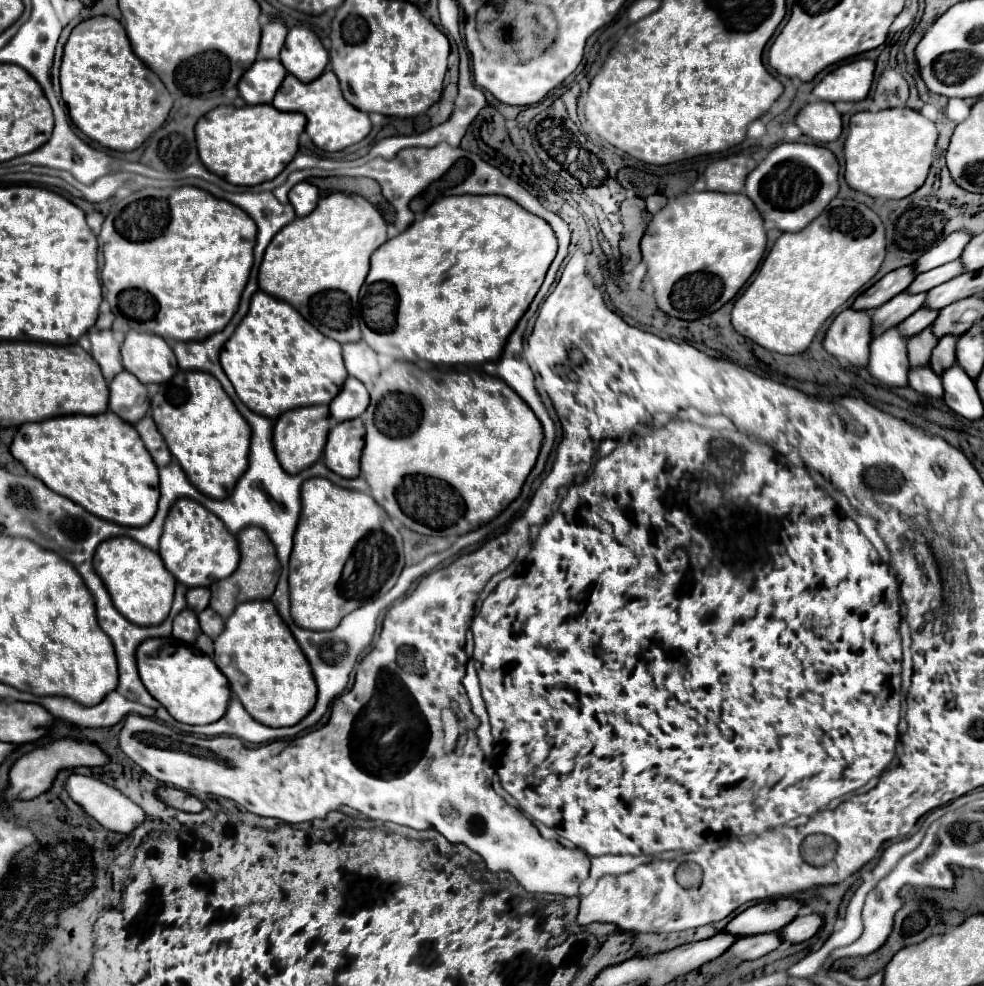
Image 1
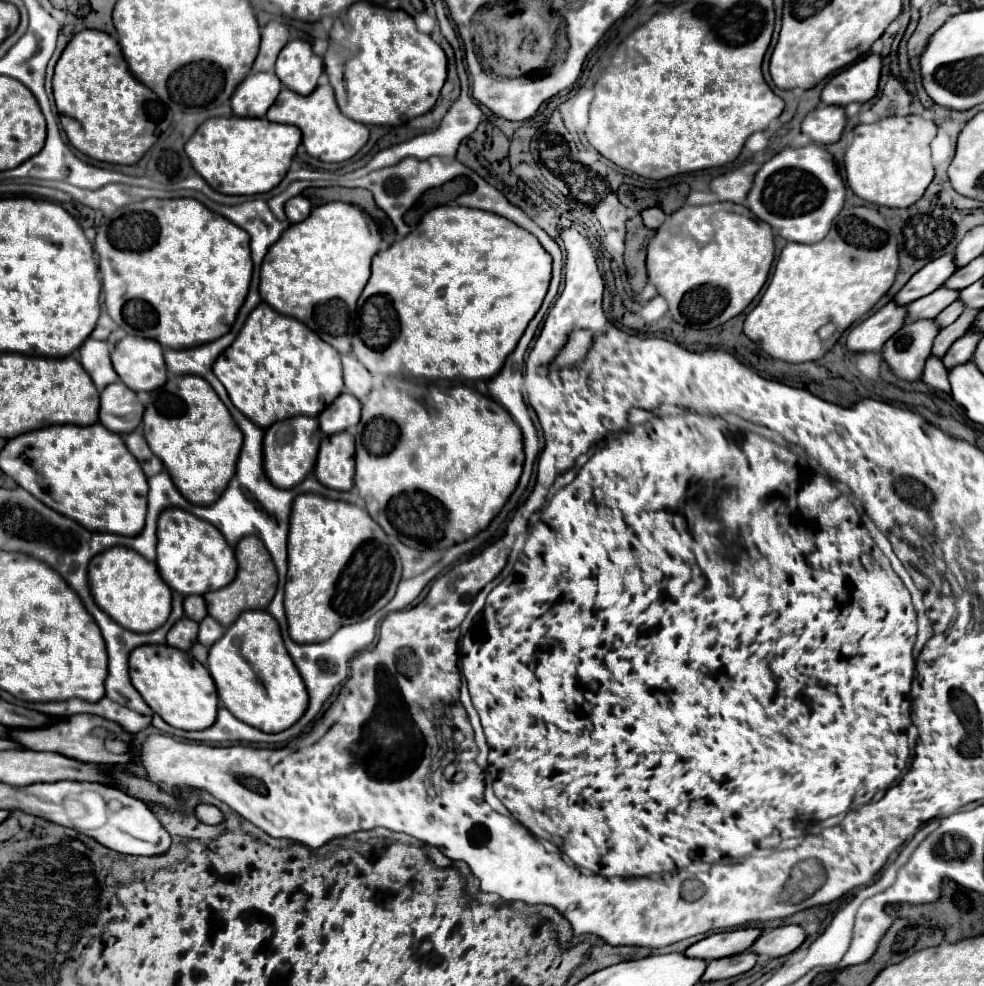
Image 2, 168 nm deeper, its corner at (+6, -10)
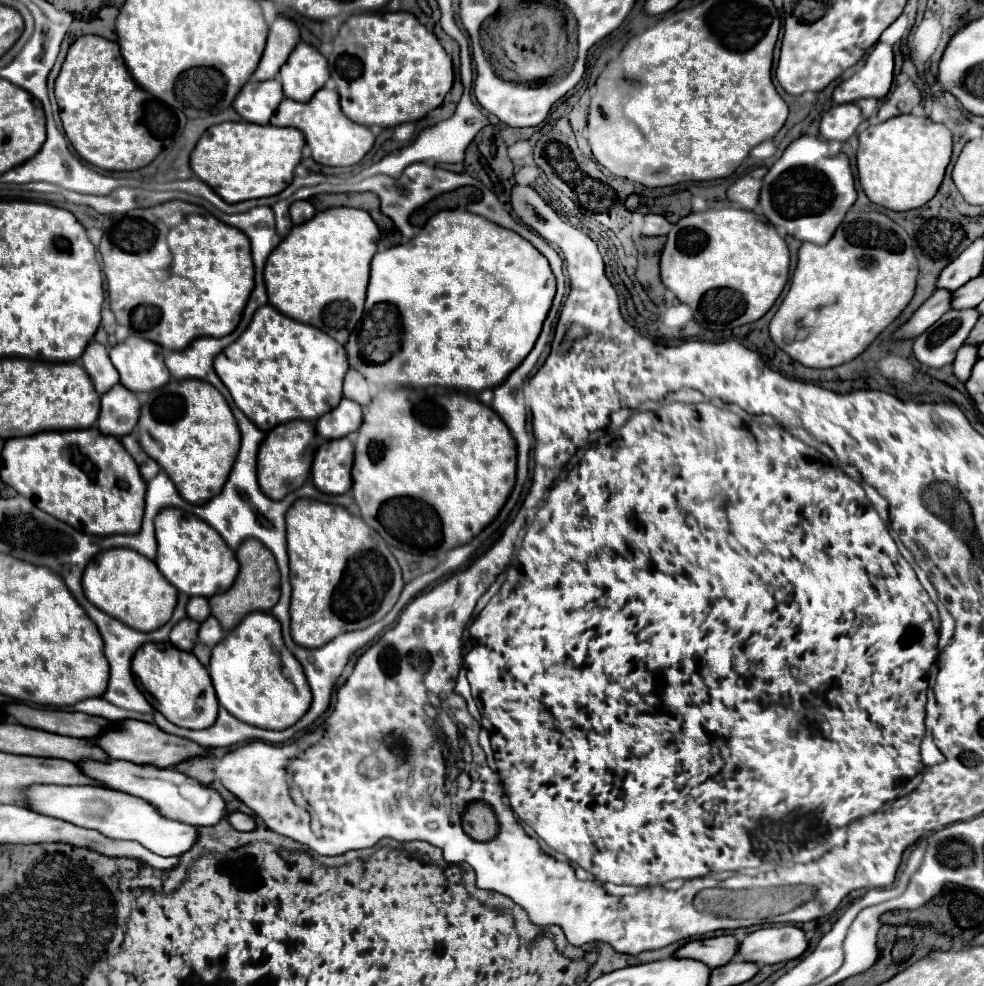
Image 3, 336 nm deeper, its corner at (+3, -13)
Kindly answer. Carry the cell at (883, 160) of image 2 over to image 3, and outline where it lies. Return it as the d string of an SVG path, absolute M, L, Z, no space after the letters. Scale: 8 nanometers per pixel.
M903 114L877 126L865 126L859 132L857 148L859 184L867 198L877 206L895 212L921 208L935 196L945 176L951 146L951 132L927 116Z

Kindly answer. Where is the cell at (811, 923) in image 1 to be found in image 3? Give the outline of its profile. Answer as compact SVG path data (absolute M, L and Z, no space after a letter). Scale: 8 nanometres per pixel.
M797 926L761 928L745 936L739 958L759 964L779 964L799 958L807 950L807 938Z

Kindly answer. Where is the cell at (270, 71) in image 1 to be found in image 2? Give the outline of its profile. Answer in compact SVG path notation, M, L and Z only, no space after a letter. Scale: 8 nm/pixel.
M250 73L234 91L230 105L238 117L264 117L282 89L274 73Z

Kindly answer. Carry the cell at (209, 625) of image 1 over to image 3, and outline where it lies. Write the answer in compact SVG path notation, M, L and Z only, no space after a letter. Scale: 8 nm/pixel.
M209 616L203 624L201 624L201 628L199 628L199 640L203 642L203 644L207 644L209 648L213 648L215 644L219 644L221 640L223 640L223 630L221 630L221 626L219 626L219 622L213 618L213 616Z

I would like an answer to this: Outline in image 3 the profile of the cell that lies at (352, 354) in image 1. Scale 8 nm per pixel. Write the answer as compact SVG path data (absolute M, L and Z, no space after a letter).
M349 370L345 374L345 384L343 384L343 396L349 400L355 400L357 404L361 404L363 408L367 408L367 404L371 402L371 384L367 382L367 378L357 372L357 370Z

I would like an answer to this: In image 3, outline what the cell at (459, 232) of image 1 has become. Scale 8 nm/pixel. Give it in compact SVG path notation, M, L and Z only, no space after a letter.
M466 208L441 210L435 216L431 216L427 220L427 224L423 226L423 230L415 238L411 238L407 244L399 244L399 246L387 248L383 252L377 252L373 256L373 262L371 262L371 280L369 280L369 288L367 288L367 302L365 302L367 306L365 308L371 312L377 304L385 302L385 304L393 304L399 310L399 316L403 316L403 332L405 332L405 340L403 340L401 350L395 356L391 356L387 362L373 364L373 362L363 360L363 356L359 352L359 342L357 342L355 334L351 334L351 338L347 342L349 366L363 370L363 374L369 378L369 382L379 384L379 386L385 386L389 382L401 382L401 384L409 387L444 386L461 390L475 390L475 392L495 388L509 376L509 372L513 372L523 362L527 352L531 352L531 348L533 348L533 344L541 332L543 320L551 308L553 296L555 296L555 276L547 264L547 258L531 242L523 240L517 232L511 232L499 224L493 224L491 220L487 220L483 216L475 216Z

